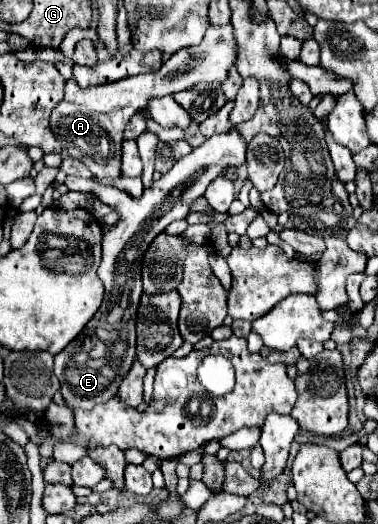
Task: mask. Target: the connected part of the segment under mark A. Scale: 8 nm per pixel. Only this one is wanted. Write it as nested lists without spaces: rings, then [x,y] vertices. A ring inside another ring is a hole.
[[[231,24],[209,26],[199,46],[191,46],[191,48],[183,48],[175,52],[169,60],[163,62],[161,70],[157,70],[155,74],[139,74],[135,78],[123,78],[123,82],[113,82],[111,86],[91,86],[87,90],[79,88],[75,80],[67,80],[65,98],[51,112],[51,120],[49,120],[51,130],[63,142],[69,156],[81,160],[93,172],[95,178],[121,178],[121,142],[123,142],[123,132],[125,132],[129,118],[137,110],[147,108],[147,102],[151,98],[163,98],[179,90],[187,90],[199,82],[215,82],[215,80],[223,82],[223,78],[227,78],[227,70],[235,64],[235,54],[237,54],[237,48],[235,48],[235,38],[233,38],[233,26]]]

